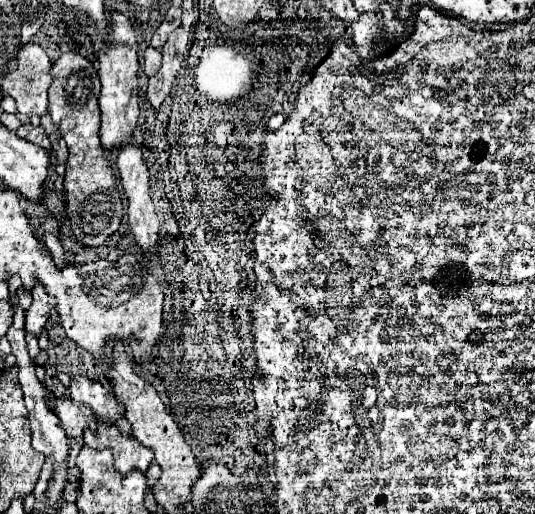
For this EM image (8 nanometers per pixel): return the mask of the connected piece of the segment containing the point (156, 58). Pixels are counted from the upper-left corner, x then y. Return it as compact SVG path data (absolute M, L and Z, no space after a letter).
M147 46L145 54L143 54L143 72L151 78L161 66L161 50L153 48L153 46Z

